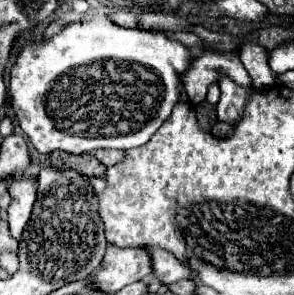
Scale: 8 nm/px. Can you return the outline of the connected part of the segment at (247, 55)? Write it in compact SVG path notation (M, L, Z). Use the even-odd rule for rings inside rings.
M245 42L241 46L241 62L245 64L255 90L265 90L275 84L275 76L267 64L267 50L259 44Z

